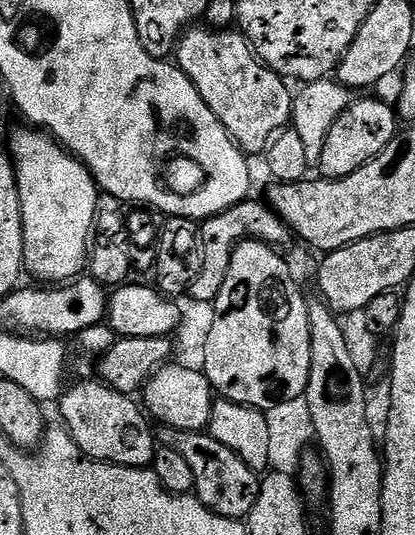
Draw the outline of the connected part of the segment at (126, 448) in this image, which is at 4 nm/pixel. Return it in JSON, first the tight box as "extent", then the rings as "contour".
{"extent":[60,379,156,469],"contour":[[[101,379],[78,381],[73,385],[74,382],[60,398],[61,424],[69,431],[70,438],[76,447],[80,447],[82,454],[109,465],[123,465],[129,469],[147,468],[156,452],[156,433],[150,430],[151,422],[143,406],[139,402],[137,405],[133,396],[116,391]]]}

